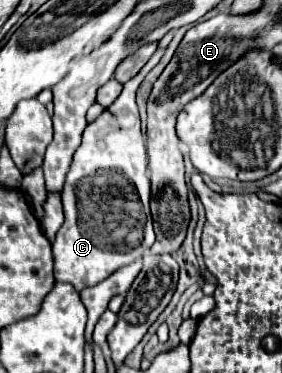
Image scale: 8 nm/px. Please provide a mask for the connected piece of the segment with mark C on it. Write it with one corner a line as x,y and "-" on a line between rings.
157,49
145,67
123,85
117,101
85,127
83,141
73,155
61,193
65,223
53,243
53,263
55,281
67,281
77,291
101,283
119,267
139,259
155,243
149,211
151,181
147,177
147,149
135,91
163,53
165,49

